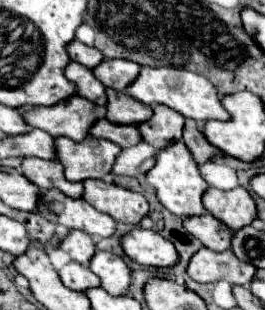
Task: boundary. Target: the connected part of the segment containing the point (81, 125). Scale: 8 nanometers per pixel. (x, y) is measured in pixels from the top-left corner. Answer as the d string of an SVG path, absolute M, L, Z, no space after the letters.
M73 94L69 102L59 102L59 106L27 106L27 110L19 110L19 114L33 128L41 128L53 138L67 136L75 142L81 142L97 120L93 104L77 94Z

